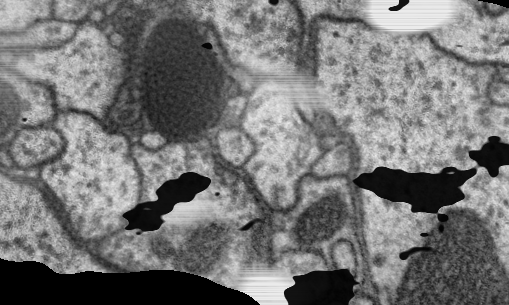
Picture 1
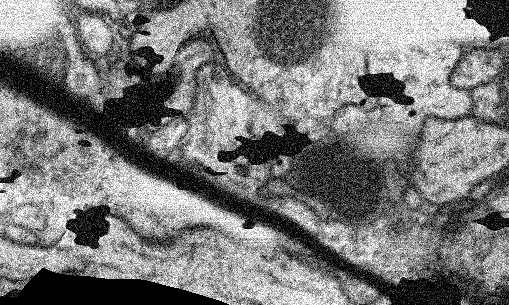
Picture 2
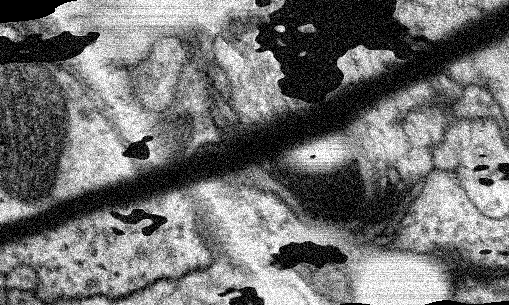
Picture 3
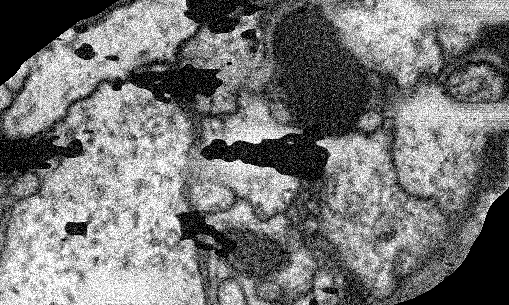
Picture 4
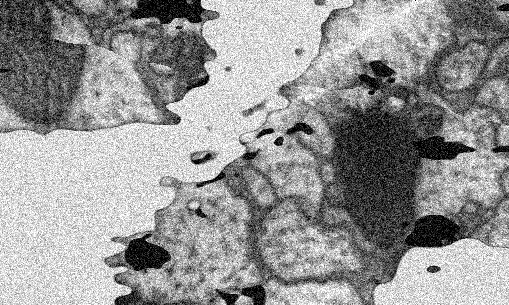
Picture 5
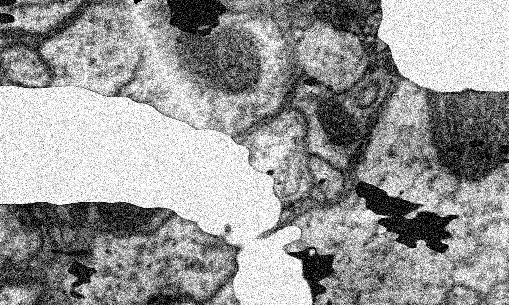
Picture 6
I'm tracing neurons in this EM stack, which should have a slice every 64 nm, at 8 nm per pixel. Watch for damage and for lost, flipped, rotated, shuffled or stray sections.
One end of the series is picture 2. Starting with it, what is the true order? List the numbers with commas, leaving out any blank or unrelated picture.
2, 6, 1, 3, 4, 5

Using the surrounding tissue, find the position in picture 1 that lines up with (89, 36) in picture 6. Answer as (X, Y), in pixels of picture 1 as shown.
(83, 196)

